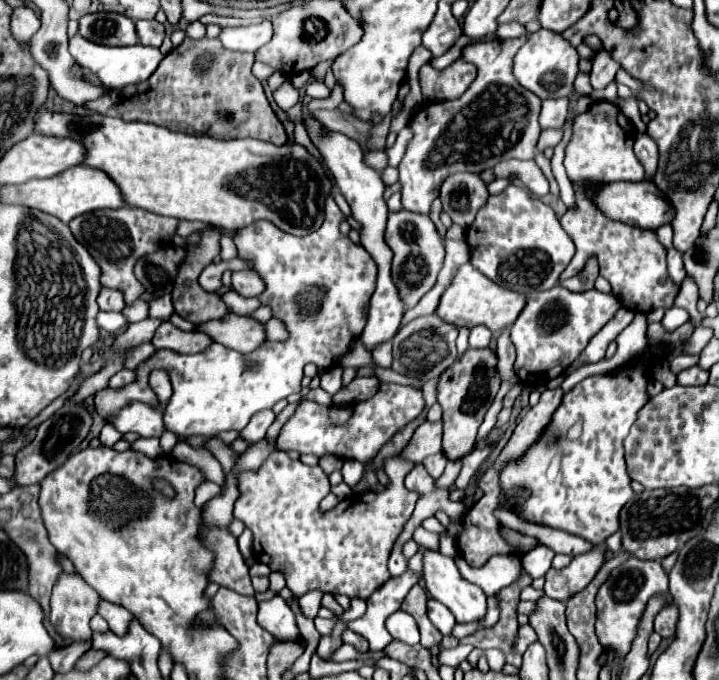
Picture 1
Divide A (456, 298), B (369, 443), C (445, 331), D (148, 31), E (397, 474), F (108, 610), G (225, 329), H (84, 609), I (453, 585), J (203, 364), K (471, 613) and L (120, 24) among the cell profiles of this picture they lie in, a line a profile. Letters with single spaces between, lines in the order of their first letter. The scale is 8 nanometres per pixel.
A
B
C
D
E
F
G
H
I K
J
L

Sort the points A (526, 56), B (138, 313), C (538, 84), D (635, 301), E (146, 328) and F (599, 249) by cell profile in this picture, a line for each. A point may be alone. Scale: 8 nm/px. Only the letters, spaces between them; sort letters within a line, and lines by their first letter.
A C
B
D F
E

